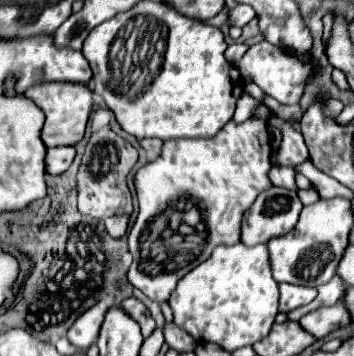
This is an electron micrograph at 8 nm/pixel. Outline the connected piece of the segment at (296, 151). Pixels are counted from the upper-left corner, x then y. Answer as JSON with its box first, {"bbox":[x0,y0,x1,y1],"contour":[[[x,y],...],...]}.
{"bbox":[268,116,308,166],"contour":[[[271,116],[268,122],[282,132],[282,142],[280,142],[278,150],[272,154],[270,162],[274,166],[298,166],[298,164],[306,162],[308,150],[306,150],[306,144],[304,144],[300,132],[276,116]]]}

